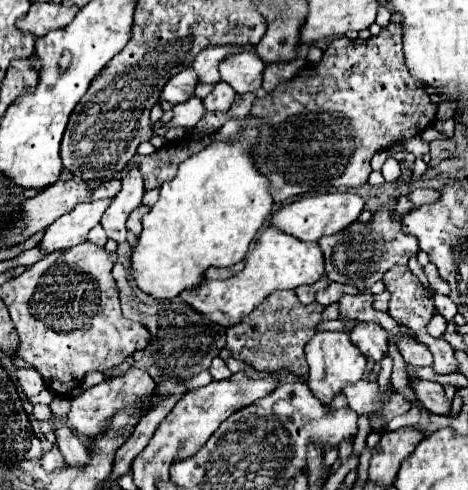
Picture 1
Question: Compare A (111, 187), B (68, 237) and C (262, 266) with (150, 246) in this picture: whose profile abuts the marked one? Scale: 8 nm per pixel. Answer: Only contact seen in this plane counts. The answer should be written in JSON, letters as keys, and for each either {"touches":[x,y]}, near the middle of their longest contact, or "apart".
{"A":"apart","B":"apart","C":{"touches":[251,245]}}

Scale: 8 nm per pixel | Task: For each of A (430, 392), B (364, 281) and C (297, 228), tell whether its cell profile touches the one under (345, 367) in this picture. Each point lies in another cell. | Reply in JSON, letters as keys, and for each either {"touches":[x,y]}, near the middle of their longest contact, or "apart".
{"A":"apart","B":"apart","C":"apart"}

